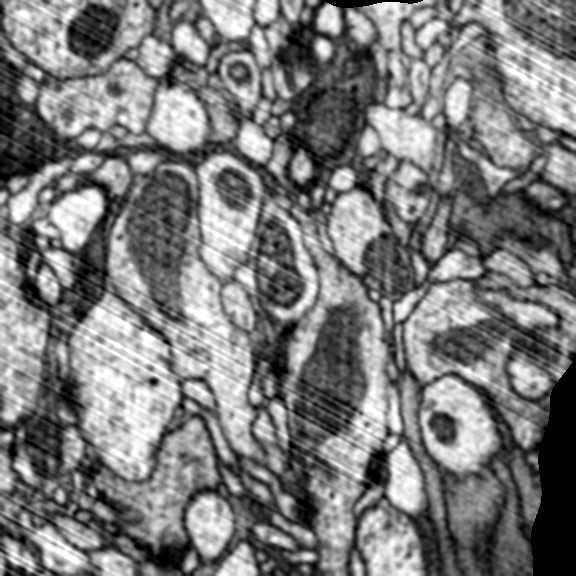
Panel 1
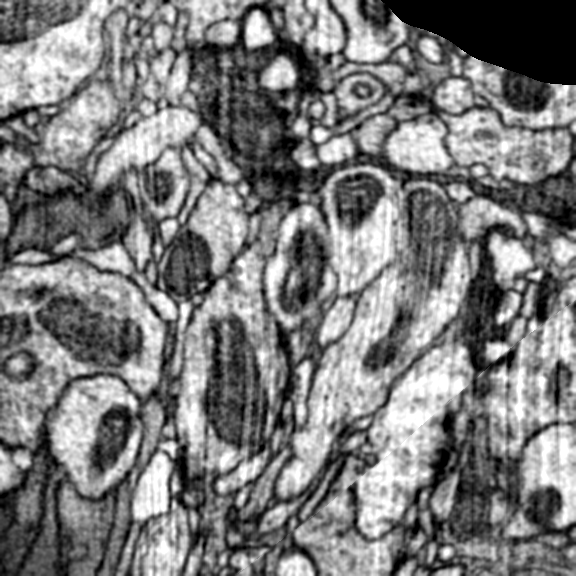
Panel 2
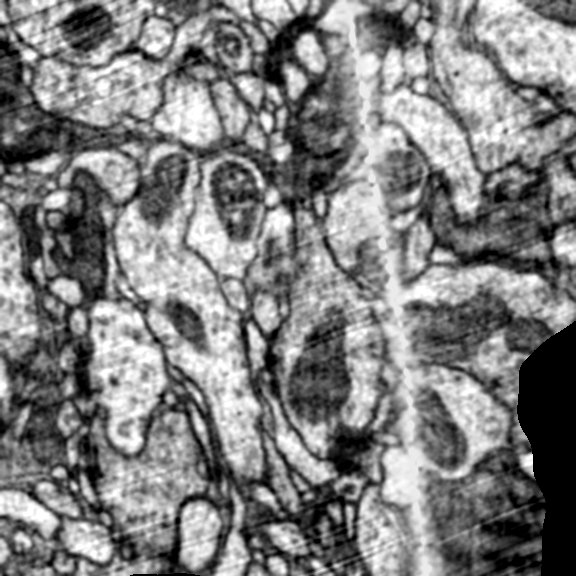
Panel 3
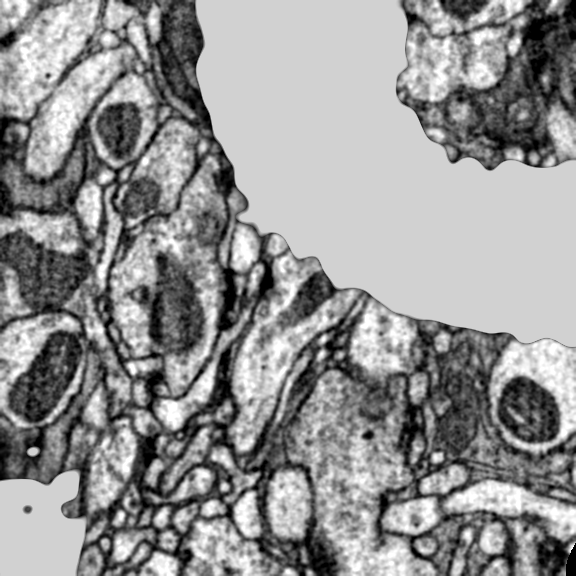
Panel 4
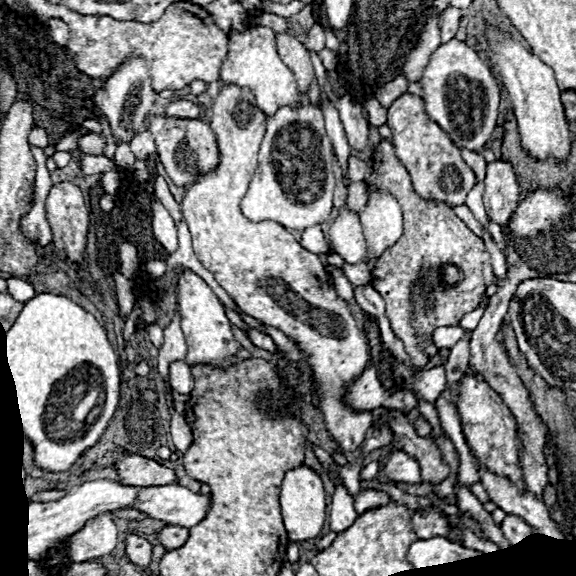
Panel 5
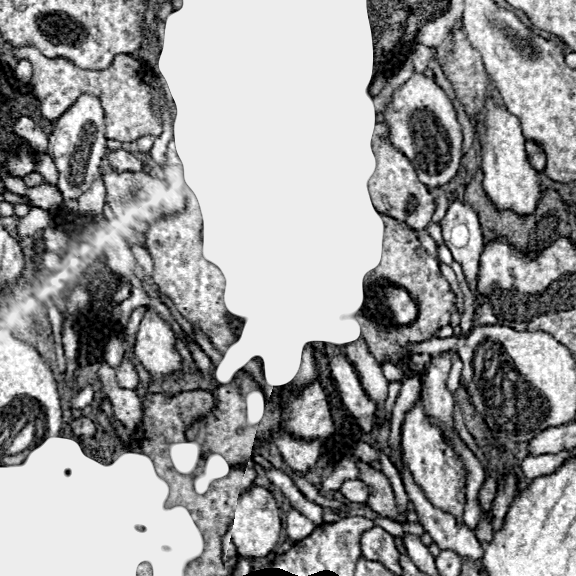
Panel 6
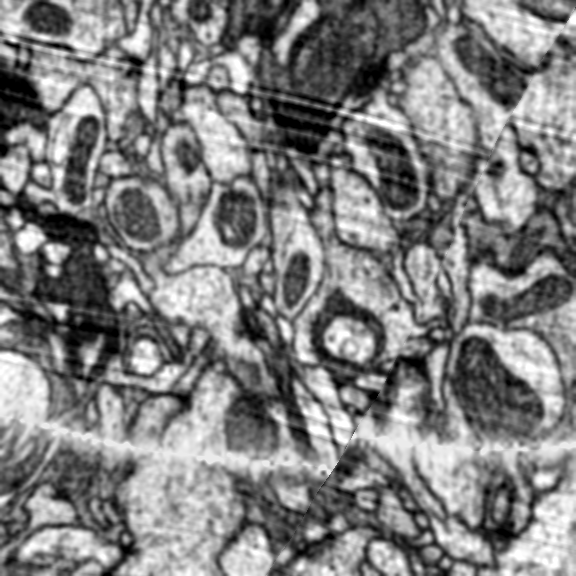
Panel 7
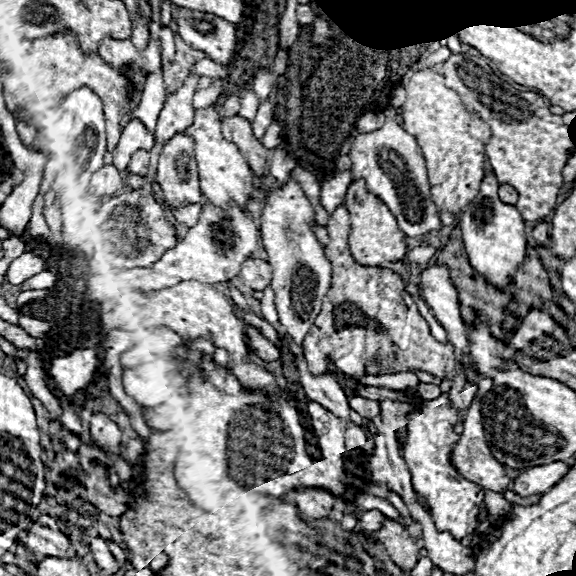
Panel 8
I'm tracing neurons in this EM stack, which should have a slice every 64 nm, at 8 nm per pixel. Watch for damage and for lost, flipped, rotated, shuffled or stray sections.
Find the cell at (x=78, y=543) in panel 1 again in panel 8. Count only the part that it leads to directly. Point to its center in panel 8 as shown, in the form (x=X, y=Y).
(x=45, y=540)

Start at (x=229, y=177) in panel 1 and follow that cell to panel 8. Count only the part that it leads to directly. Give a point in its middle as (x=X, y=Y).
(x=210, y=253)

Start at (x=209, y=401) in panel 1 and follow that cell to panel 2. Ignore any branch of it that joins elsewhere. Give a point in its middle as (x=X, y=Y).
(x=364, y=423)

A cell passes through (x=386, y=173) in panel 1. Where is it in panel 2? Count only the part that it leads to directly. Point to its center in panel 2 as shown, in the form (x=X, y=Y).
(x=196, y=173)

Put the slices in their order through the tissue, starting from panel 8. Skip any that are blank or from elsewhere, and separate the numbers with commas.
8, 7, 6, 5, 4, 3, 2, 1

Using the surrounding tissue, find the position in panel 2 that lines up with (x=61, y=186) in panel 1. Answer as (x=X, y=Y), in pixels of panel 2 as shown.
(x=527, y=231)

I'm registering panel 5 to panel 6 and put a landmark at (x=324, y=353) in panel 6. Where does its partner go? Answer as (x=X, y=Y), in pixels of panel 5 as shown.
(x=374, y=328)

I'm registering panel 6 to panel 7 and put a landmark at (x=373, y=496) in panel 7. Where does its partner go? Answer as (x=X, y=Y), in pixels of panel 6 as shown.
(x=364, y=485)

